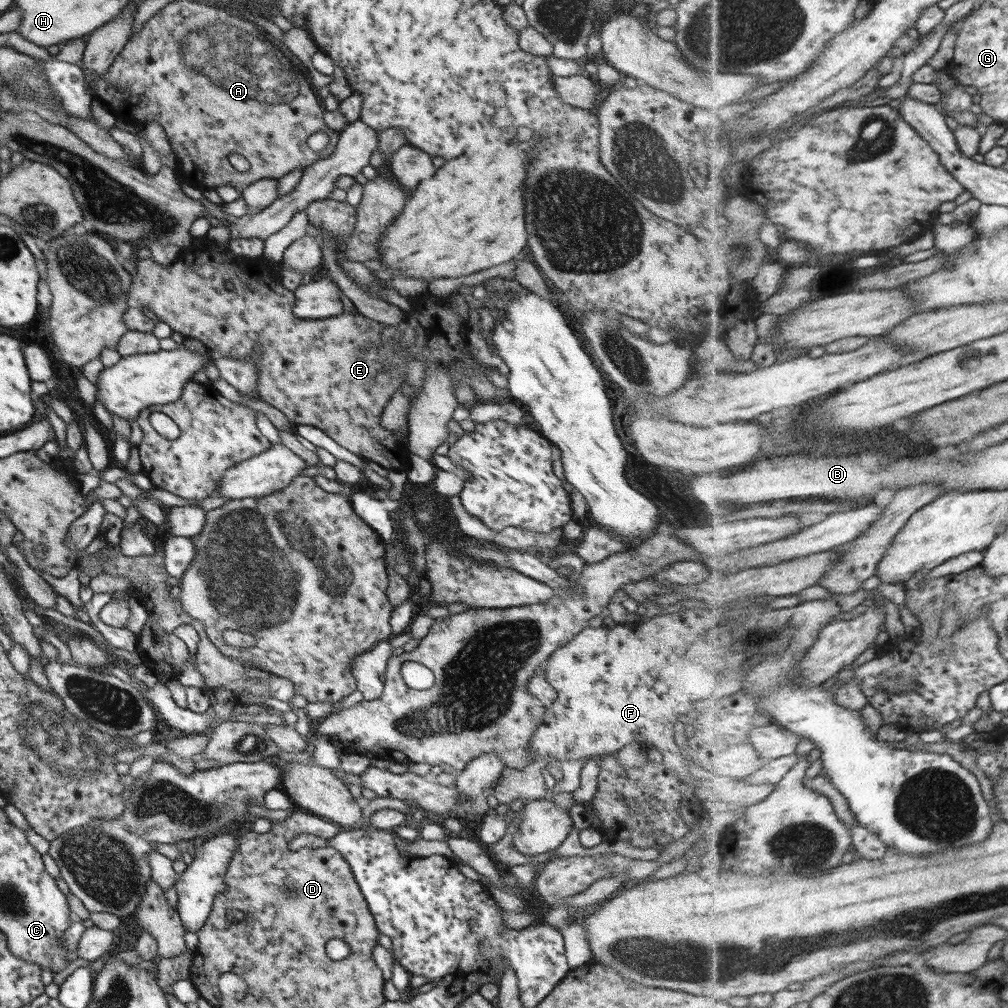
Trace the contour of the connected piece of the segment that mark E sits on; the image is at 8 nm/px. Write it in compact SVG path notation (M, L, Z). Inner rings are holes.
M194 238L194 239L193 239L193 240L192 240L192 243L191 243L191 244L190 244L190 245L189 245L189 246L188 246L188 247L186 247L186 248L182 248L182 252L181 252L181 253L180 253L180 255L179 255L179 257L178 257L178 258L177 258L177 259L176 259L176 260L175 260L175 261L174 261L174 263L173 263L173 264L171 264L171 265L170 265L170 266L169 266L169 267L163 267L163 266L162 266L162 265L158 265L158 263L156 263L156 262L155 262L155 261L154 261L154 259L152 259L152 257L151 257L151 258L144 258L144 259L136 259L136 267L137 267L137 272L136 272L136 274L134 274L134 276L132 276L132 283L130 283L130 288L129 288L129 293L128 293L128 298L127 298L127 299L128 299L128 302L129 302L129 307L128 307L128 308L127 308L127 309L126 309L126 312L125 312L125 313L124 313L124 316L123 316L123 319L124 319L124 320L125 320L125 324L126 324L126 325L128 325L128 326L129 326L129 330L130 330L130 331L138 331L138 332L149 332L149 333L152 333L152 332L153 332L153 330L154 330L154 321L153 321L153 320L152 320L152 319L150 319L150 318L149 318L149 317L146 317L146 316L145 316L145 315L144 315L144 313L143 313L143 310L144 310L144 308L148 308L148 310L150 310L150 312L154 312L154 314L155 314L155 315L156 315L156 316L157 316L157 317L158 317L158 318L160 318L160 320L162 320L162 321L164 321L164 322L166 322L166 324L168 324L168 326L170 326L170 328L171 328L171 330L172 330L172 331L173 331L173 332L179 332L179 333L180 333L180 334L182 334L182 336L184 336L184 337L192 337L192 338L197 338L197 339L198 339L198 340L200 340L200 342L202 342L202 344L204 344L204 346L205 346L205 347L206 347L206 348L208 348L208 349L210 349L210 350L212 350L212 352L214 352L214 353L215 353L215 354L216 354L216 356L222 356L222 357L226 357L226 358L229 358L229 359L243 359L243 358L244 358L244 357L247 357L247 356L248 356L248 355L249 355L249 354L250 354L250 353L251 353L251 352L252 352L252 351L253 351L253 347L255 347L255 346L256 346L256 345L258 345L258 346L259 346L259 347L260 347L260 348L261 348L261 349L262 349L262 350L263 350L263 354L261 354L261 357L260 357L260 358L259 358L259 362L257 362L257 367L258 367L258 370L259 370L259 377L258 377L258 380L257 380L257 383L256 383L256 388L255 388L255 396L256 396L256 398L258 398L258 399L259 399L259 400L264 400L264 402L268 402L268 404L271 404L271 405L272 405L272 406L274 406L274 408L278 408L278 410L281 410L281 411L282 411L282 412L283 412L283 413L284 413L284 414L285 414L285 415L286 415L286 416L287 416L287 417L288 417L288 418L289 418L289 419L290 419L290 422L292 422L292 424L297 424L297 425L310 425L310 426L313 426L313 427L316 427L316 428L319 428L319 429L320 429L320 430L322 430L322 432L325 432L325 433L326 433L326 434L327 434L327 435L328 435L328 436L329 436L329 437L330 437L330 438L332 438L332 440L335 440L335 441L336 441L336 442L337 442L337 443L338 443L338 444L339 444L339 445L340 445L340 446L343 446L343 447L344 447L344 448L346 448L346 450L349 450L349 451L350 451L350 452L353 452L353 453L354 453L354 454L357 454L357 455L358 455L358 456L360 456L360 457L363 457L363 458L364 458L364 459L367 459L367 460L368 460L368 461L369 461L369 462L371 462L371 463L372 463L372 464L373 464L373 465L375 465L375 466L376 466L376 467L377 467L377 468L378 468L378 469L379 469L379 470L381 470L381 471L382 471L382 472L385 472L385 471L389 471L389 470L396 470L396 471L400 471L400 470L403 470L403 469L405 469L405 470L406 470L406 465L407 465L407 453L408 453L408 452L409 452L409 451L408 451L408 450L407 450L407 447L406 447L406 442L401 442L401 438L397 438L397 436L395 436L395 434L393 434L393 432L392 432L392 431L391 431L391 430L388 430L388 429L386 429L386 428L385 428L385 427L383 427L383 426L382 426L382 417L381 417L381 416L380 416L380 415L381 415L381 414L382 414L382 411L383 411L383 408L384 408L384 407L385 407L385 406L386 406L386 405L387 405L387 402L390 402L390 399L391 399L391 396L392 396L392 395L393 395L393 394L394 394L394 393L395 393L395 392L396 392L396 391L397 391L397 390L398 390L398 389L399 389L399 388L400 388L400 387L401 387L401 384L402 384L402 382L404 382L404 381L406 381L406 382L410 382L410 384L412 384L412 386L414 386L414 393L413 393L413 396L411 396L411 406L412 406L412 405L413 405L413 400L414 400L414 399L415 399L415 398L416 398L416 397L417 397L417 394L418 394L418 393L419 393L419 392L420 392L420 390L421 390L421 388L422 388L422 387L423 387L423 378L424 378L424 370L426 370L426 369L435 369L435 368L436 368L436 367L440 367L440 368L441 368L441 369L444 369L444 370L445 370L445 371L446 371L446 372L447 372L447 373L448 373L448 374L450 374L450 376L451 376L451 378L452 378L452 380L454 380L454 386L455 386L455 388L456 388L456 384L457 384L457 379L456 379L456 378L455 378L455 377L454 377L454 376L453 376L453 375L451 375L451 373L450 373L450 372L452 372L452 371L455 371L455 369L456 369L456 370L459 370L459 372L464 372L464 373L465 373L465 374L468 374L468 375L472 375L472 374L471 374L471 370L472 370L472 368L475 368L475 367L482 367L482 368L483 368L483 367L484 367L484 366L482 366L482 365L480 365L480 364L479 364L479 363L477 363L477 362L476 362L476 361L475 361L475 360L474 360L474 357L473 357L473 356L472 356L472 353L470 353L470 349L471 349L471 347L472 347L472 346L473 346L473 345L474 345L474 341L475 341L475 340L473 340L473 344L472 344L472 345L469 345L469 344L468 344L468 335L467 335L467 333L468 333L468 331L469 331L469 330L470 330L470 329L471 329L471 327L469 327L469 326L468 326L468 325L467 325L467 324L466 324L466 323L465 323L465 322L464 322L464 321L463 321L463 322L461 322L461 320L460 320L460 317L459 317L459 316L458 316L458 313L454 313L454 311L452 311L452 309L450 309L450 300L449 300L449 299L448 299L448 297L447 297L447 298L439 298L439 297L438 297L438 296L435 296L435 295L434 295L434 294L432 294L432 293L430 293L430 292L429 292L429 291L428 291L428 292L426 292L426 293L424 293L424 294L423 294L423 295L422 295L422 296L420 296L420 297L418 297L418 298L415 298L415 299L412 299L412 300L410 300L410 302L411 302L411 304L412 304L412 309L411 309L411 311L408 311L408 312L406 312L406 311L404 311L404 312L405 312L405 319L404 319L404 320L403 320L403 321L402 321L402 322L401 322L401 323L400 323L400 324L398 324L398 325L397 325L397 326L387 326L387 325L386 325L386 324L382 324L382 323L381 323L381 322L376 322L376 321L375 321L375 320L370 320L370 319L369 319L369 318L366 318L366 317L365 317L365 316L364 316L364 315L363 315L363 314L362 314L362 313L360 313L360 312L358 312L358 311L357 311L357 309L356 309L356 311L351 311L351 312L349 312L349 311L345 311L345 310L344 310L344 311L343 311L343 313L342 313L342 314L339 314L339 315L338 315L338 316L335 316L335 317L330 317L330 318L325 318L325 319L320 319L320 320L318 320L318 321L316 321L316 322L303 322L303 321L302 321L302 320L301 320L301 318L298 318L298 317L297 317L297 316L296 316L296 315L295 315L295 314L294 314L294 313L293 313L293 308L294 308L294 305L295 305L295 294L294 294L294 293L293 293L293 292L292 292L292 291L290 291L290 290L287 290L287 289L286 289L286 288L284 288L284 286L283 286L283 284L282 284L282 279L281 279L281 277L280 277L280 275L279 275L279 273L278 273L278 272L273 272L273 270L272 270L272 272L271 272L271 266L270 266L270 263L269 263L269 262L267 262L267 259L266 259L266 257L265 257L265 256L264 256L264 255L263 255L263 256L259 256L259 257L258 257L258 258L246 258L246 257L245 257L245 256L235 256L235 254L234 254L234 253L233 253L233 252L232 252L232 251L231 251L231 249L228 249L228 248L223 248L223 247L222 247L222 246L221 246L221 245L218 245L218 244L217 244L217 243L215 243L215 242L214 242L214 241L211 241L211 240L210 240L210 239L208 239L208 238L207 238L207 244L200 244L200 243L196 243L196 242L195 242L195 239L197 239L197 238ZM228 281L230 281L230 282L232 282L232 284L234 284L234 290L232 290L232 291L230 291L230 292L228 292L228 291L226 291L226 290L225 290L225 286L224 286L224 283L226 283L226 282L228 282Z

